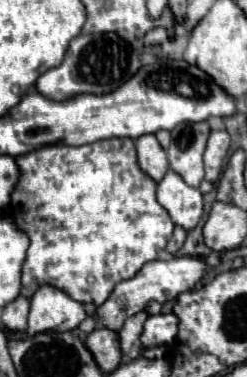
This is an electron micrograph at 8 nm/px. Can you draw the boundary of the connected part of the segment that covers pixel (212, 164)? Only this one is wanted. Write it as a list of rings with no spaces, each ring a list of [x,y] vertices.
[[[211,131],[209,141],[207,141],[207,149],[205,149],[205,155],[203,155],[203,159],[205,159],[205,179],[209,183],[219,181],[225,157],[229,153],[229,145],[231,145],[231,139],[229,139],[227,131]]]

